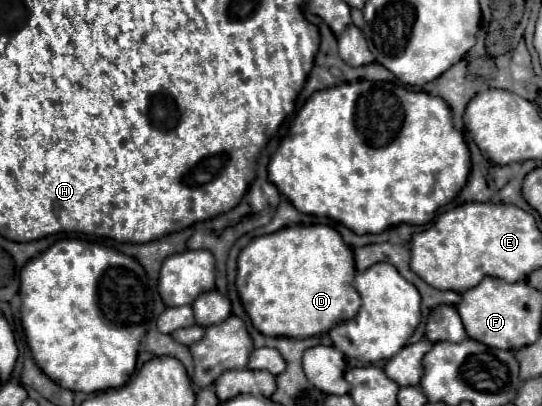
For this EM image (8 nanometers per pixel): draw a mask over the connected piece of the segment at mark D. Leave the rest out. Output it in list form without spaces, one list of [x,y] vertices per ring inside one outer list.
[[[291,225],[271,235],[255,237],[237,259],[235,287],[241,303],[257,331],[269,337],[293,337],[305,339],[327,333],[333,325],[349,321],[361,307],[361,297],[355,289],[355,261],[351,247],[347,247],[341,235],[329,225]]]

